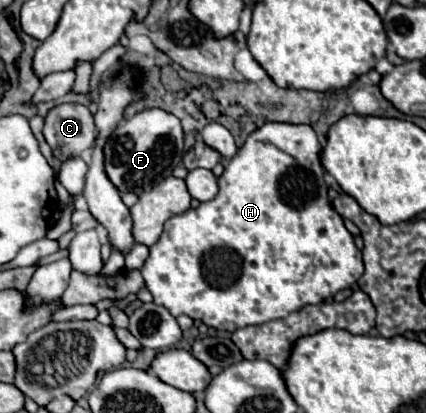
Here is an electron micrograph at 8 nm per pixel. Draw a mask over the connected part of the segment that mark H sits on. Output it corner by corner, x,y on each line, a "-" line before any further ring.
266,122
262,128
252,132
246,138
244,146
238,150
238,154
234,158
230,158
224,174
218,178
218,186
220,186
218,196
210,202
202,202
198,208
190,208
188,212
172,216
170,220
166,220
160,240
154,246
150,246
150,256
144,262
140,272
142,272
142,278
146,282
146,288
154,296
154,304
164,306
172,316
186,314
194,320
202,320
206,326
212,326
216,330
234,332
238,328
258,326
258,324
270,322
270,320
286,318
290,312
296,312
306,304
320,304
324,298
336,294
338,290
350,288
352,284
356,284
364,272
362,254
354,244
352,234
346,230
344,220
328,202
328,186
324,182
324,166
320,162
320,150
322,150
322,146
318,142
316,132
306,124

